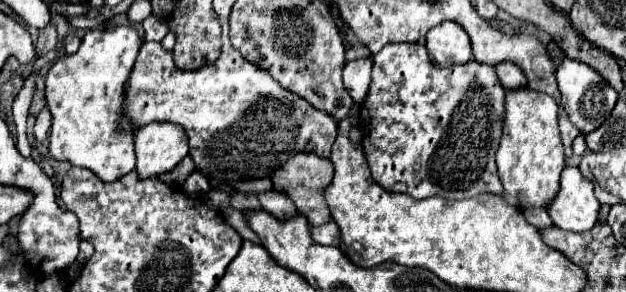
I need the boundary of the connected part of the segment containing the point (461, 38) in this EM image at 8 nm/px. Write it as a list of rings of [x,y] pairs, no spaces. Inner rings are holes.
[[[441,22],[427,32],[427,52],[435,66],[449,68],[453,64],[463,64],[473,58],[471,42],[465,30],[457,22]]]

